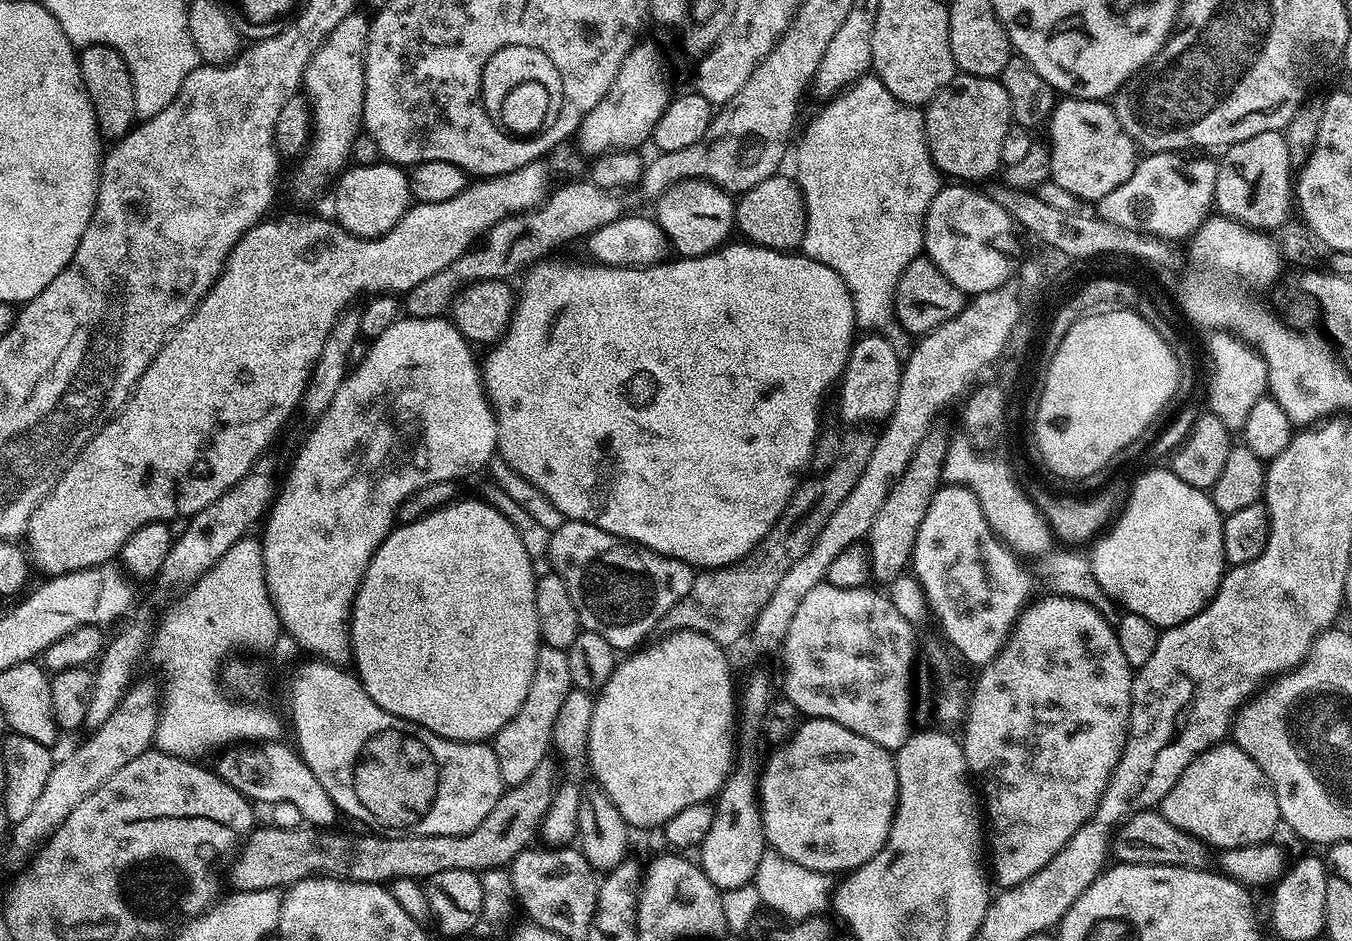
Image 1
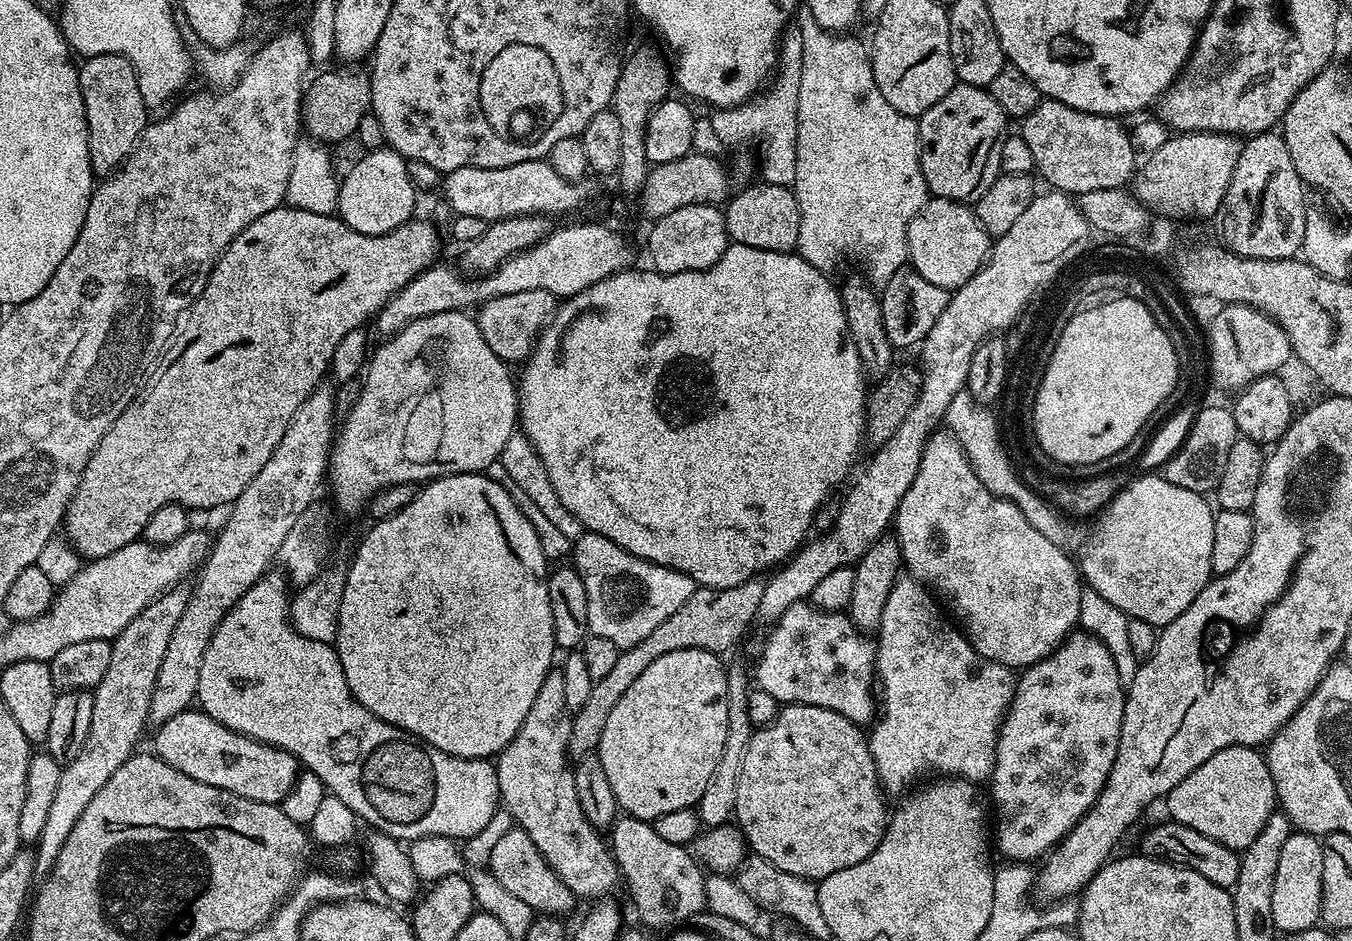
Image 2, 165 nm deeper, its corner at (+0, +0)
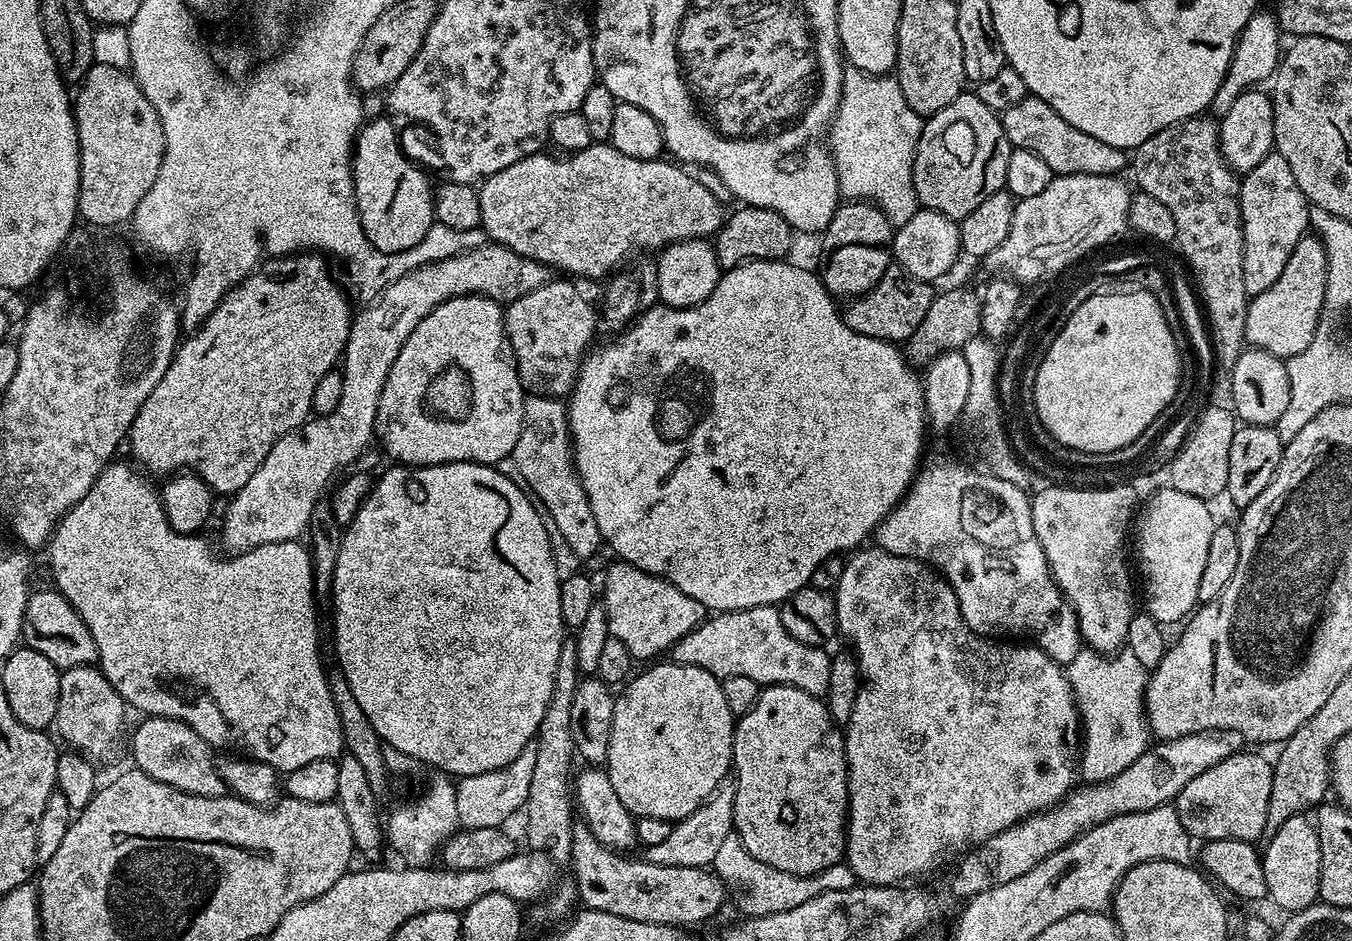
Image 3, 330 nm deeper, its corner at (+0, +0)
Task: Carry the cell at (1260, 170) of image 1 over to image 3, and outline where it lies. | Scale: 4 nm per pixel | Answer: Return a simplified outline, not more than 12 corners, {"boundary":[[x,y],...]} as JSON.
{"boundary":[[1286,158],[1240,182],[1249,297],[1278,282],[1309,231]]}

